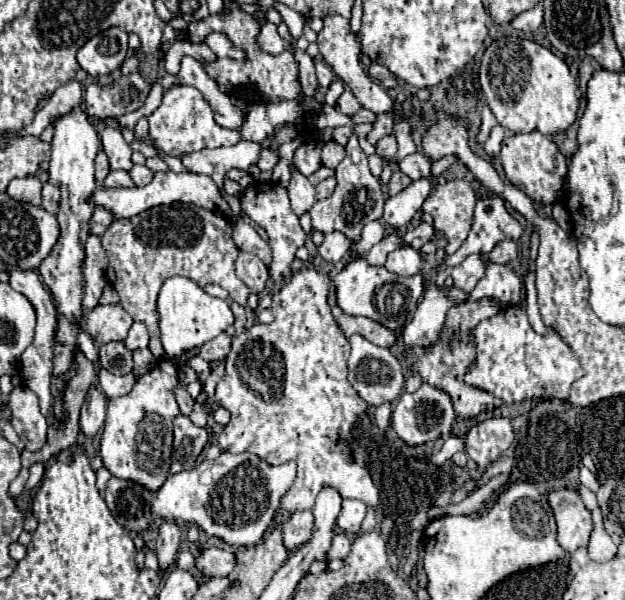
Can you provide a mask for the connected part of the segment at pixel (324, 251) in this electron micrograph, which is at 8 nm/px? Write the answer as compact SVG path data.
M339 231L327 233L325 241L317 247L321 259L329 263L339 263L349 253L349 249L351 249L349 239L345 239L345 235L341 235Z

